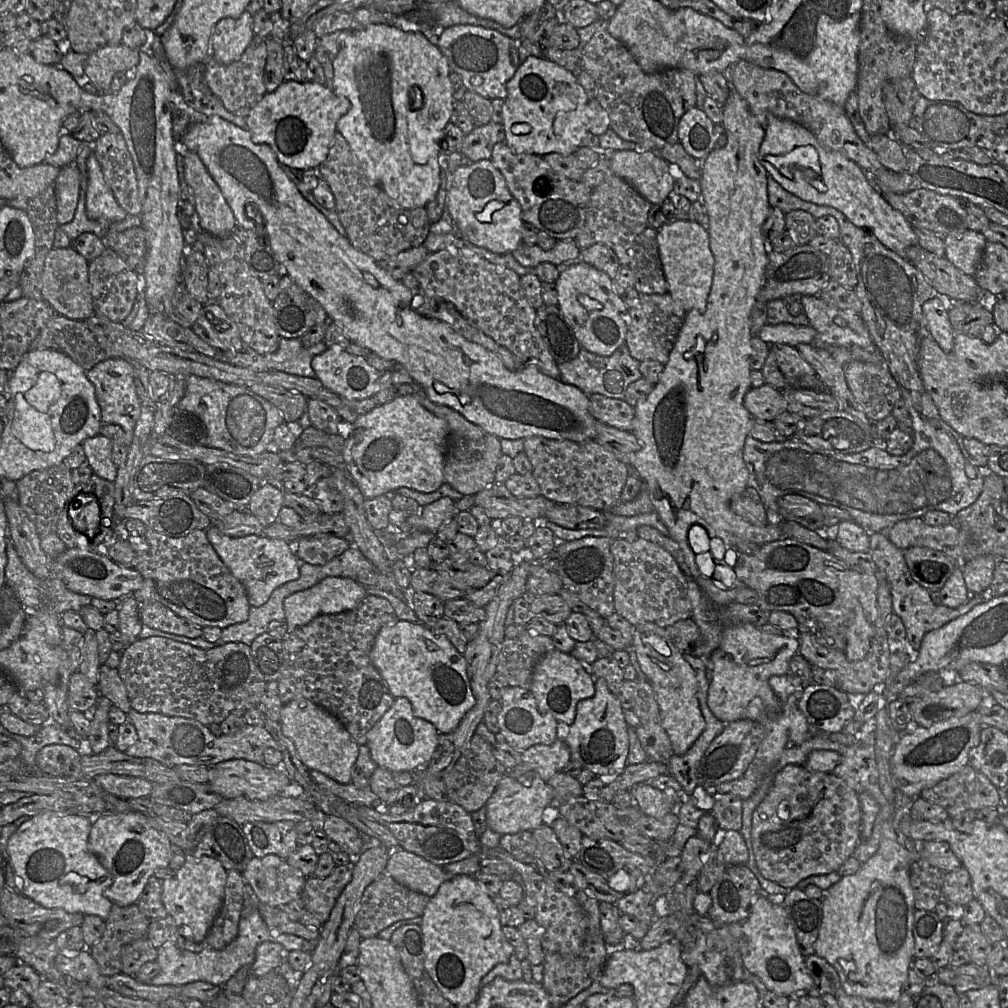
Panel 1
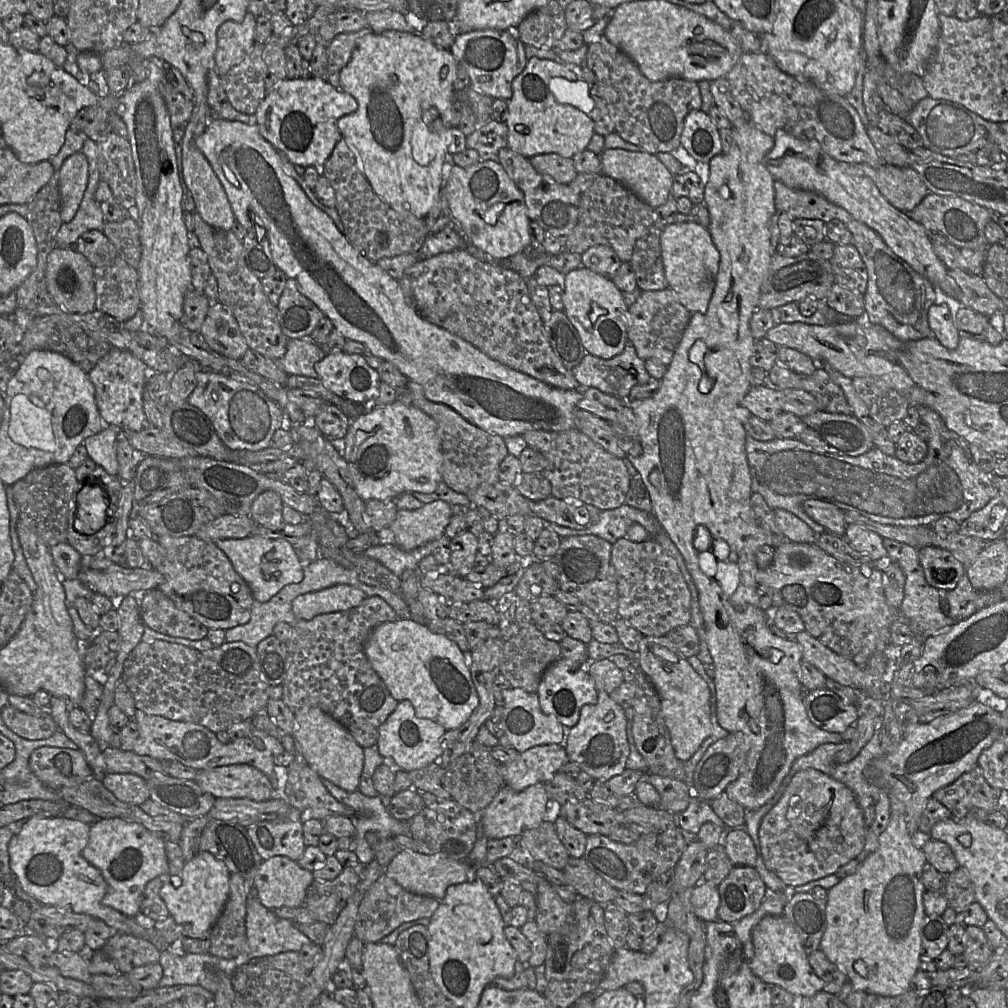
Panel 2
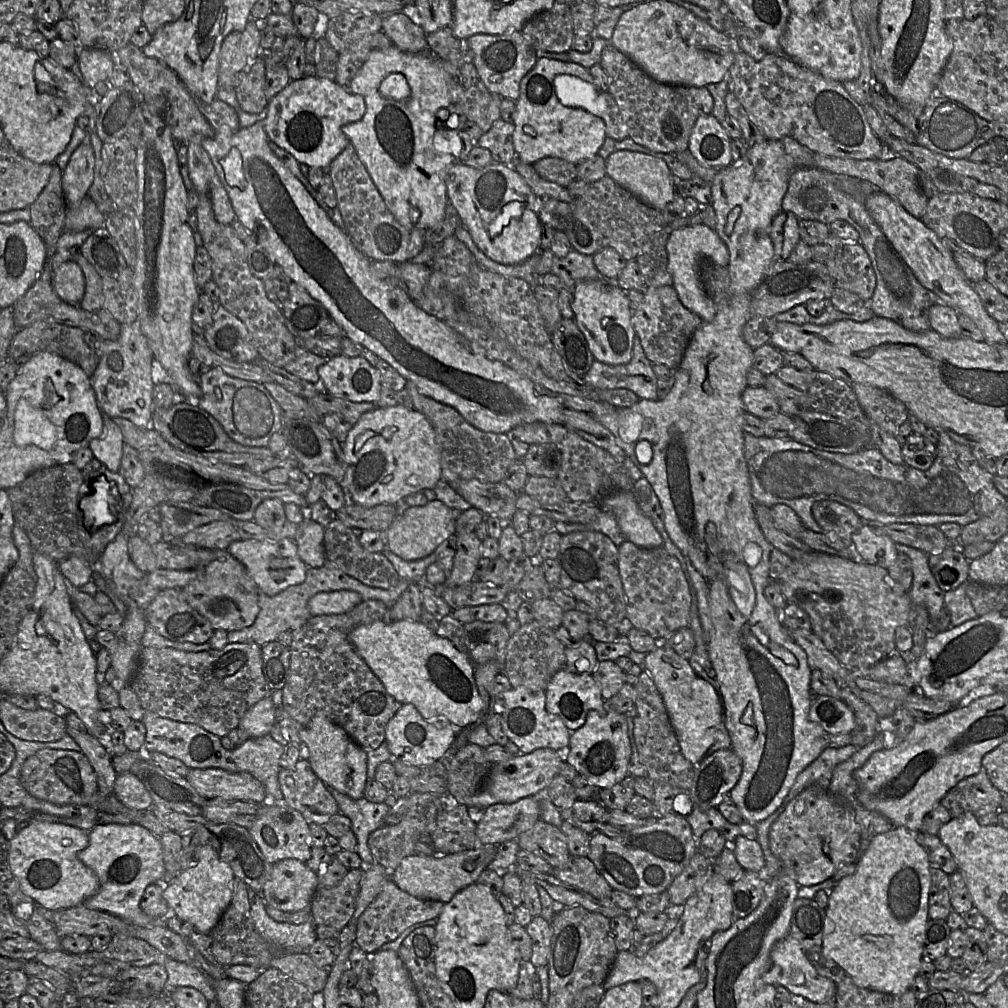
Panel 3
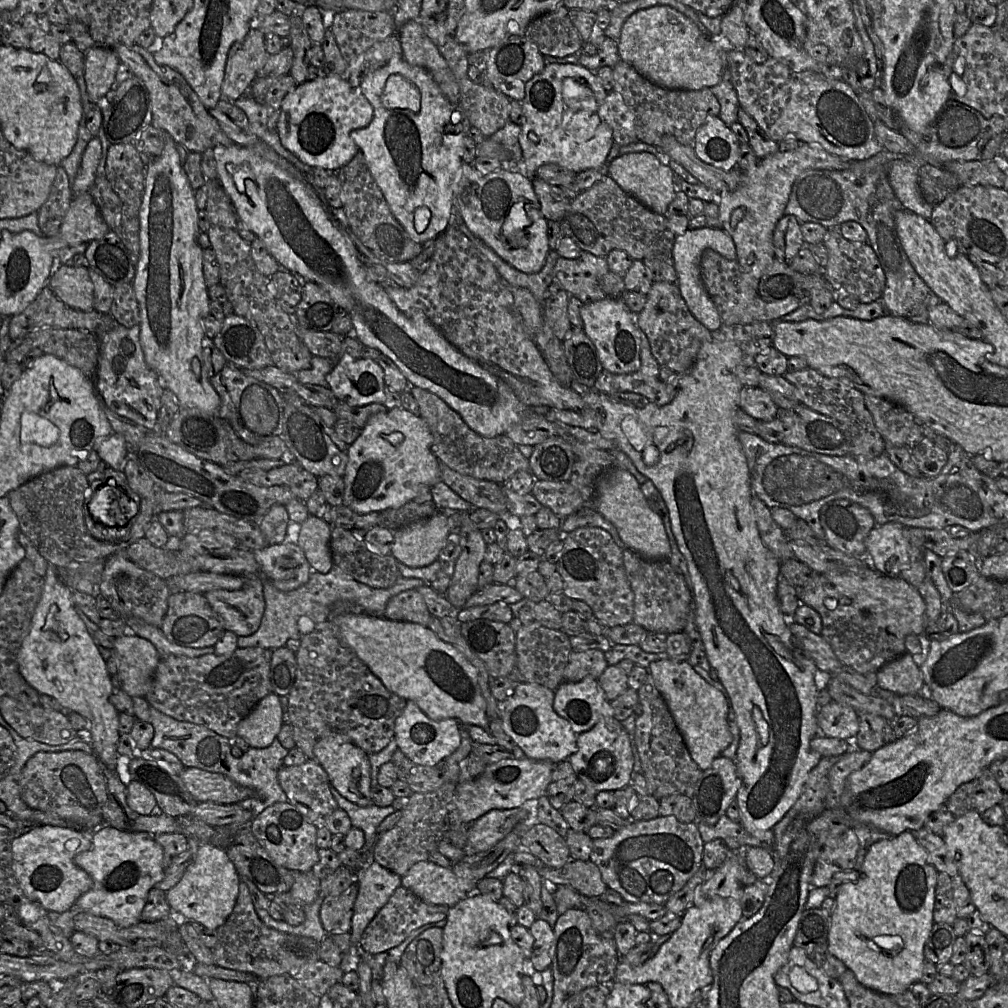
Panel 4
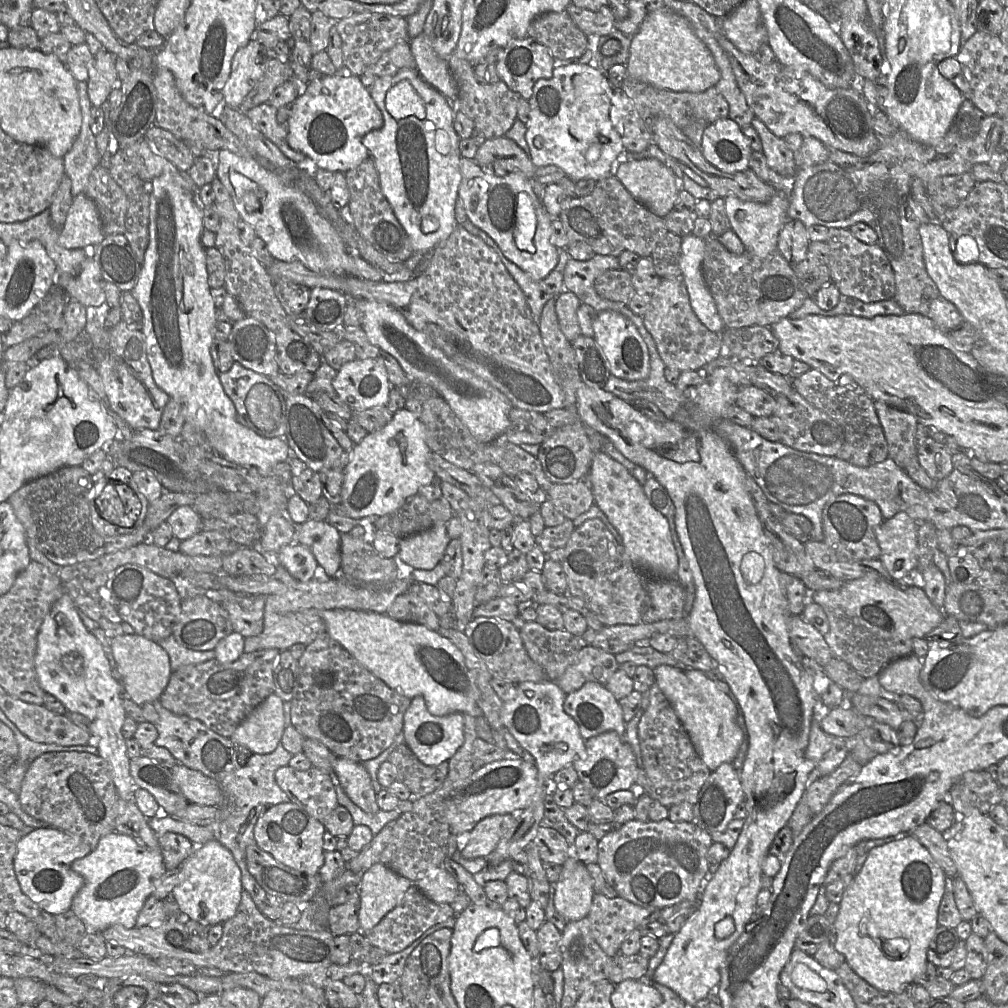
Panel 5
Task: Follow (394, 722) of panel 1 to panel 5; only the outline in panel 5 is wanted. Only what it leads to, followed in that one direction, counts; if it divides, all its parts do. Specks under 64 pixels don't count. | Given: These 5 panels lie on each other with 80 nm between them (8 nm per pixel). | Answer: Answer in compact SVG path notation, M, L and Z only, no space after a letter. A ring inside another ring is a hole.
M422 696L412 698L404 715L402 730L405 743L417 758L428 766L436 766L448 761L464 743L464 717L460 712L446 716L433 716L429 713Z

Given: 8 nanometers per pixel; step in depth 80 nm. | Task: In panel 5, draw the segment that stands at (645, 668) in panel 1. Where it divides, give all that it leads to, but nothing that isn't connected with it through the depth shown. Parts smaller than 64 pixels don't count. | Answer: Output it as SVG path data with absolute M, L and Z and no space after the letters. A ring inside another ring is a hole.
M660 665L653 670L655 684L671 704L705 765L714 771L722 763L732 763L744 739L737 723L737 703L701 670L670 665Z

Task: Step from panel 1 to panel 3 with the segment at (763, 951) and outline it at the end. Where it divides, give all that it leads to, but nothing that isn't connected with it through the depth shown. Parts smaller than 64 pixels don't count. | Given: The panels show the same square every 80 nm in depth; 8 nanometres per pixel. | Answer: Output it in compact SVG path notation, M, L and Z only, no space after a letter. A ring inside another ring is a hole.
M791 934L778 942L771 951L771 967L764 974L767 984L786 987L793 995L799 995L815 1003L835 1001L837 984L829 978L821 976L807 959L799 941Z

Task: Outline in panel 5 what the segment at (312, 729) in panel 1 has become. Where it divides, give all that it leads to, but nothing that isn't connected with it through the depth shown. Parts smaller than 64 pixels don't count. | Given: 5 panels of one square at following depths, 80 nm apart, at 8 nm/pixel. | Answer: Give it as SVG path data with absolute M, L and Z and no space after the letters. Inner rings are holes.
M337 757L334 760L332 774L339 781L352 802L364 812L375 814L380 811L370 775L361 762Z

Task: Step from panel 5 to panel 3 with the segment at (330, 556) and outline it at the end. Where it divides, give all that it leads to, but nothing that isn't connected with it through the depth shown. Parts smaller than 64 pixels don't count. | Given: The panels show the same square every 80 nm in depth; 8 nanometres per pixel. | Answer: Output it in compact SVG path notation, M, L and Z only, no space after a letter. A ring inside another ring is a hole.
M309 518L298 526L294 541L299 557L308 567L321 567L326 561L324 532L324 526Z

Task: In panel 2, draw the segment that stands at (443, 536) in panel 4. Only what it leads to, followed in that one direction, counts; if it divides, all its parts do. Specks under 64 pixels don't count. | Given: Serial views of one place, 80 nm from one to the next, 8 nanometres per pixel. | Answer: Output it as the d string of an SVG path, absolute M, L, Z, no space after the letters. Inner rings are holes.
M435 500L415 510L398 510L395 520L389 525L391 542L409 551L442 537L452 516L452 506L444 500Z

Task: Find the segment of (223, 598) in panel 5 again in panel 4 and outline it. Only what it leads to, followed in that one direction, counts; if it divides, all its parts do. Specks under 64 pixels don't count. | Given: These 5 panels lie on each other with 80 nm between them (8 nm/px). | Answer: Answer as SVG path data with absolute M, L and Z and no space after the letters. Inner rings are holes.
M251 575L239 590L217 589L204 594L211 608L220 616L224 629L238 636L255 633L265 610L264 578Z

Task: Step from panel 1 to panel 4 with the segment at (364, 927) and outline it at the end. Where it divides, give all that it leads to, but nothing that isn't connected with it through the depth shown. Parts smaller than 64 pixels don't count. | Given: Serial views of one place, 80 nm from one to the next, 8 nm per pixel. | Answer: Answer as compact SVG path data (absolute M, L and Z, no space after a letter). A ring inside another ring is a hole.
M400 886L368 924L359 945L369 954L388 951L400 945L415 929L425 924L446 920L449 908L445 905L428 904L412 891Z

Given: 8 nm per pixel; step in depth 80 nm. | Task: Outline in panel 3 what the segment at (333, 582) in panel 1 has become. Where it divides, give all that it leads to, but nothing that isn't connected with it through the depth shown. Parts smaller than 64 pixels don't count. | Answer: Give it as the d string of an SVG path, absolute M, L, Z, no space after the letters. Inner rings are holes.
M352 590L320 592L309 599L308 609L312 616L343 614L362 601L361 595Z

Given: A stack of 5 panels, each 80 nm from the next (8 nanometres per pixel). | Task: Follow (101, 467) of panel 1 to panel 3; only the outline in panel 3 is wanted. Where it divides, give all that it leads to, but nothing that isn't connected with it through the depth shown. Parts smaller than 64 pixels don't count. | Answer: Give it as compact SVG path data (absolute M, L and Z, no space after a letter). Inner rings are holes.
M105 417L104 433L90 441L88 447L94 457L112 472L118 472L122 457L124 438L119 427Z

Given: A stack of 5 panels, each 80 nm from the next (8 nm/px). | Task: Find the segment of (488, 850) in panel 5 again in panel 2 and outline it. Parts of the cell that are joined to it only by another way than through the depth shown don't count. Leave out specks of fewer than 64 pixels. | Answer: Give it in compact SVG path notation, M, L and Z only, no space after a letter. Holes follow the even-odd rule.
M537 783L522 791L503 785L484 809L483 829L489 839L519 838L525 831L537 828L547 817L551 803L545 783Z

